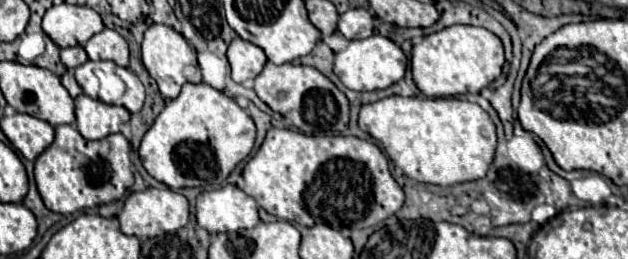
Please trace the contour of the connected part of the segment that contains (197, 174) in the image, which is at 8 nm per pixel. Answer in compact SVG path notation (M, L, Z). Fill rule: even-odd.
M185 84L175 100L167 100L163 112L145 132L139 156L143 168L173 190L185 186L221 186L231 170L249 156L255 144L255 124L229 96L207 84Z

